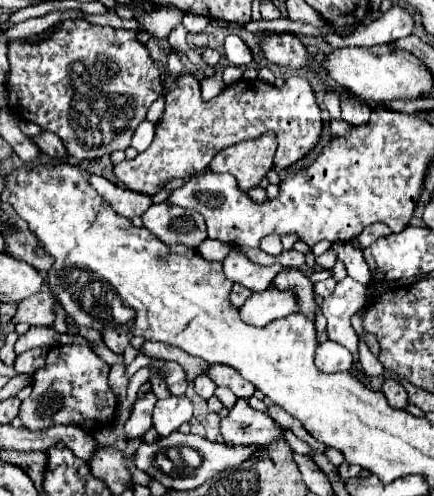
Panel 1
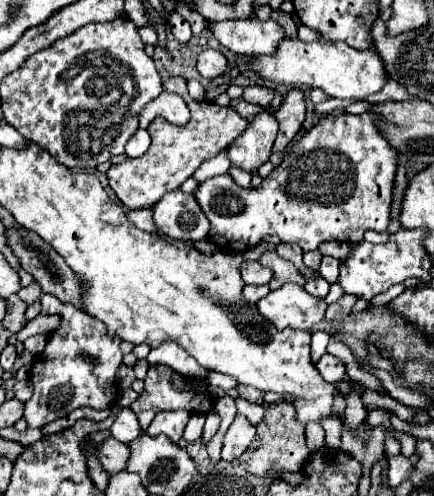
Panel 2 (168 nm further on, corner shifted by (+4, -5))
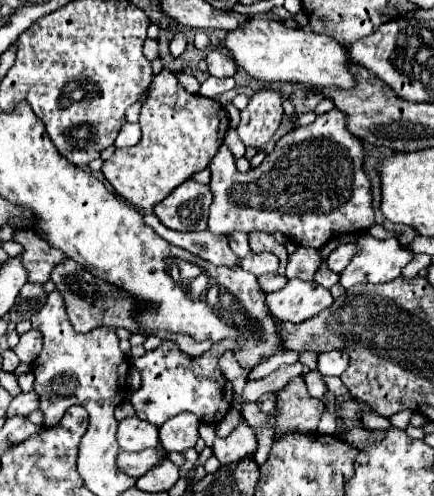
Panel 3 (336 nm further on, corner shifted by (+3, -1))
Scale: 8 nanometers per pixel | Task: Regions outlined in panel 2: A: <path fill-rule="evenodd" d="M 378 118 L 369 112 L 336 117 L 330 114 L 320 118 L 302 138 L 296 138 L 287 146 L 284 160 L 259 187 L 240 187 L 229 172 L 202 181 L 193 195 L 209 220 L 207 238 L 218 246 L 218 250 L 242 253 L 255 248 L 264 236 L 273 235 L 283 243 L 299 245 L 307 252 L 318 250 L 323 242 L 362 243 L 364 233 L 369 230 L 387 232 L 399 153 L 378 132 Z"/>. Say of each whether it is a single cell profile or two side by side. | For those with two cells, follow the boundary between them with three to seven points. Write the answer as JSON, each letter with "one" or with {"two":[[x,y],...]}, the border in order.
{"A":"one"}

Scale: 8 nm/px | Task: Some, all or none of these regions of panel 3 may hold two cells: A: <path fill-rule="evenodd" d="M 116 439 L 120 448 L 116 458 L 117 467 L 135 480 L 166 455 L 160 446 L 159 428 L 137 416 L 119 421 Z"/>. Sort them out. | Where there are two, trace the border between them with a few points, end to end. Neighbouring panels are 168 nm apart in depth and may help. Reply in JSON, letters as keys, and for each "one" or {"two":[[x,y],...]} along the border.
{"A":{"two":[[159,446],[135,451],[120,450]]}}

